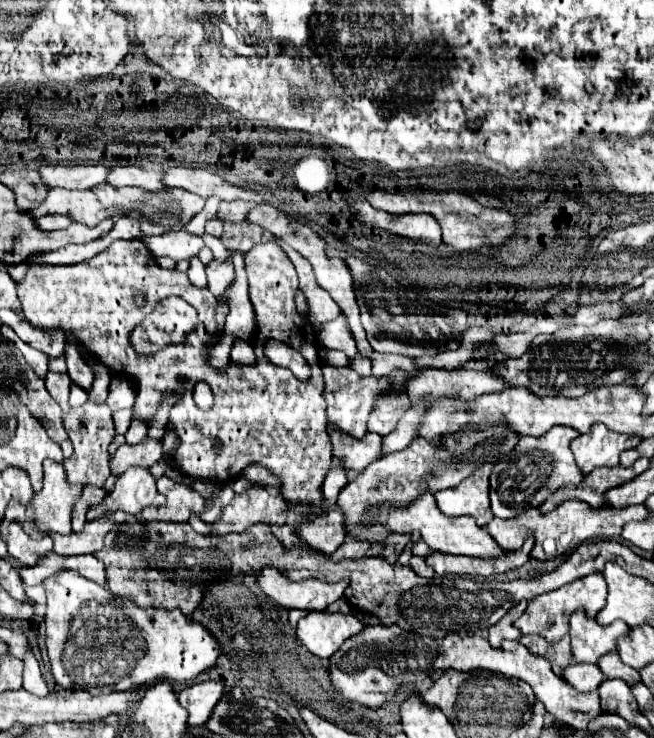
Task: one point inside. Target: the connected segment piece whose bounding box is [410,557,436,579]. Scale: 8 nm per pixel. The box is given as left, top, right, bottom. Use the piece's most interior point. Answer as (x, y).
(418, 564)

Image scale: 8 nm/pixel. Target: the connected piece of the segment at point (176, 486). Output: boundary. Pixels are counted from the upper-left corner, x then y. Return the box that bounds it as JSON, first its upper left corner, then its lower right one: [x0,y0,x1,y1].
[150,477,204,523]

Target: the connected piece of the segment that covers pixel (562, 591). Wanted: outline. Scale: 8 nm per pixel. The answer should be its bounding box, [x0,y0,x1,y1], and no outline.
[516,573,606,641]

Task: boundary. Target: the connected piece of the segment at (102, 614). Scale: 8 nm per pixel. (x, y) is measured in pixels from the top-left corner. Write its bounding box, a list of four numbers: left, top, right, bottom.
[44,571,222,695]

